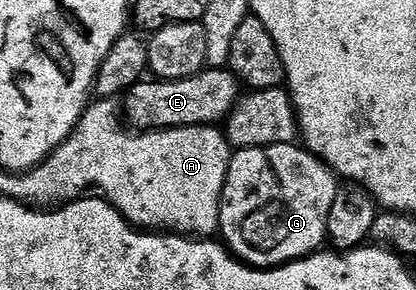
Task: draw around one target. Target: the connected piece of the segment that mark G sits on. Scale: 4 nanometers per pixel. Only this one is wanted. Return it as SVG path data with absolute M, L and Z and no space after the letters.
M274 144L266 148L236 150L230 160L220 201L219 237L239 261L257 268L275 268L297 258L307 258L325 245L328 237L326 220L330 220L330 208L334 208L337 189L337 175L307 148L296 144Z

